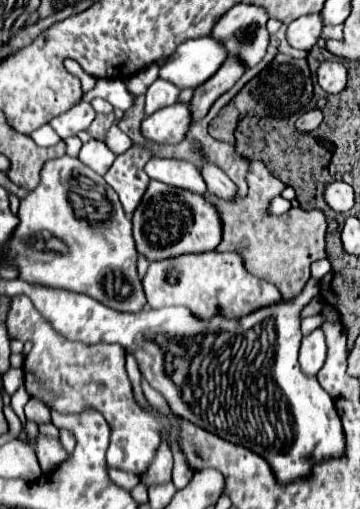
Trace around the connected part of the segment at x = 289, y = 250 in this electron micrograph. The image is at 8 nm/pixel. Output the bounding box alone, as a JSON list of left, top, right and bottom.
[205,160,325,298]

